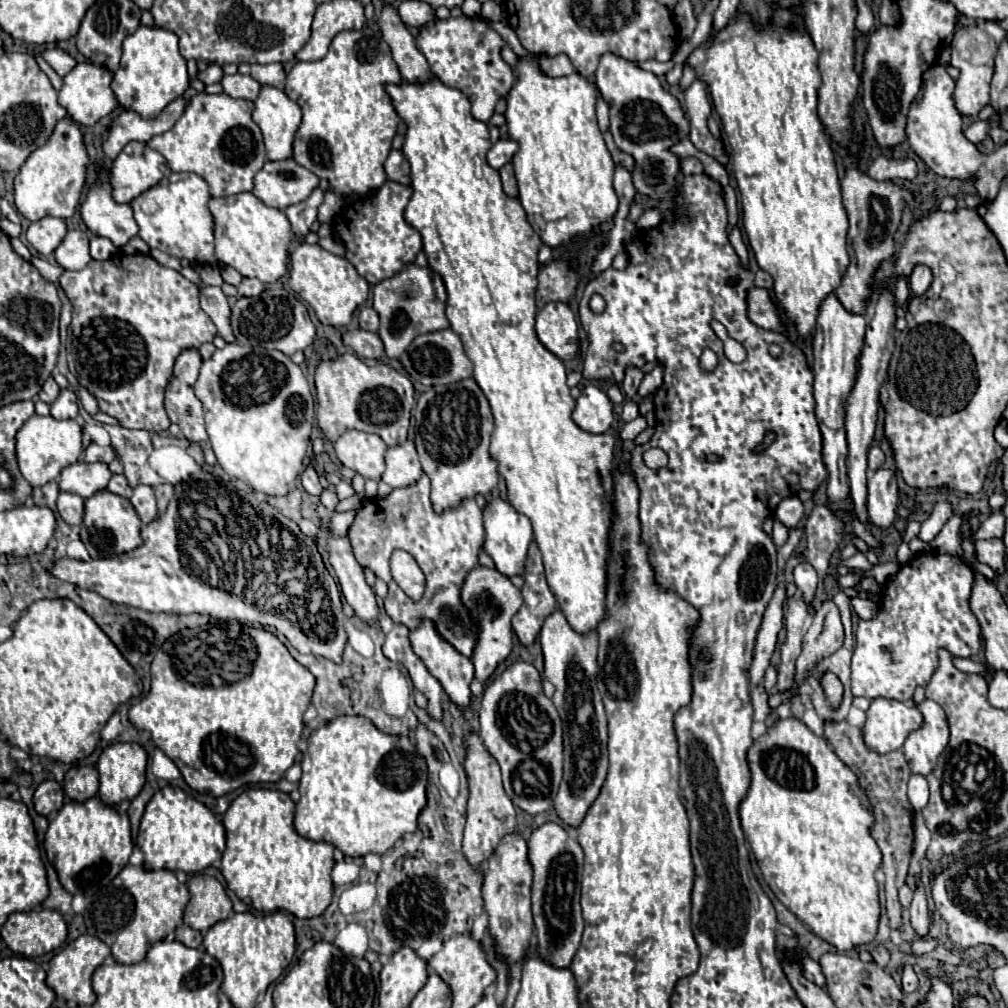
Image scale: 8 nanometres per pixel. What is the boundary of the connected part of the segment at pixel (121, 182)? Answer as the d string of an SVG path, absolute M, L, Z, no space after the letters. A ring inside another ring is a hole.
M128 142L110 168L112 196L116 202L132 202L168 174L172 170L162 154L144 142Z

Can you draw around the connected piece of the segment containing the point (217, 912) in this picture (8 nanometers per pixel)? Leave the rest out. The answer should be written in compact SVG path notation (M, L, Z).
M194 874L188 882L188 890L190 902L184 912L184 924L190 928L204 934L210 926L230 916L232 902L214 876Z

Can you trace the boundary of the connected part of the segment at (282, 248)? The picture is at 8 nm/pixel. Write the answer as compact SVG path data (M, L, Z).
M252 192L212 198L208 208L216 222L214 236L218 262L236 268L246 278L258 278L264 284L274 284L288 272L288 246L294 234L282 210L266 206Z

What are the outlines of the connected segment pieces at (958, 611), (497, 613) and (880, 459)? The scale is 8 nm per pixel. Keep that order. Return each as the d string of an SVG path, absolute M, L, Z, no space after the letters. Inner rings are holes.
M924 552L904 564L896 578L884 586L884 598L880 602L878 614L864 622L860 620L856 630L856 648L852 656L852 694L864 698L894 698L900 702L908 702L914 694L916 686L926 686L938 668L938 648L944 646L952 652L952 656L974 656L982 648L980 640L980 624L970 612L968 598L972 590L974 574L962 558Z
M478 566L468 574L468 578L464 582L462 602L480 626L478 644L474 648L472 664L476 668L476 680L486 682L494 674L496 666L500 662L504 662L508 658L508 654L512 652L512 626L510 626L510 620L518 612L518 608L522 606L522 596L520 596L520 590L510 582L508 576L502 576L498 570Z
M872 446L868 450L868 468L870 470L878 470L884 466L884 452L878 446Z

